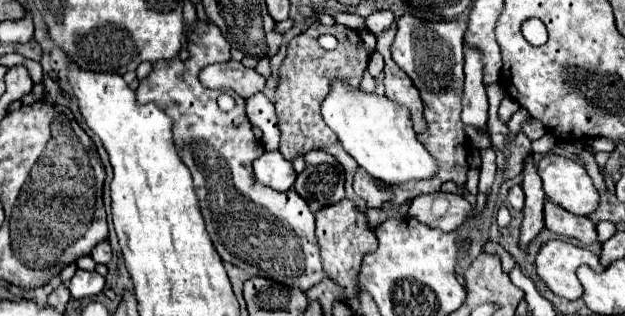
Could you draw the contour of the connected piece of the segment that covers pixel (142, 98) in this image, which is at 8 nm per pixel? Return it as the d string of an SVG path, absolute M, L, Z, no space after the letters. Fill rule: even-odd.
M198 19L186 37L190 59L152 63L148 77L138 83L136 101L142 105L154 103L172 117L176 151L192 171L200 213L222 261L240 267L248 277L268 277L288 287L308 291L312 285L326 279L314 233L314 213L294 189L280 193L254 179L252 163L265 149L252 133L244 111L244 99L234 91L210 91L200 85L198 73L206 65L230 61L230 43L222 37L220 29L216 29L212 21ZM222 93L234 97L236 107L232 111L222 111L218 107L218 97Z

